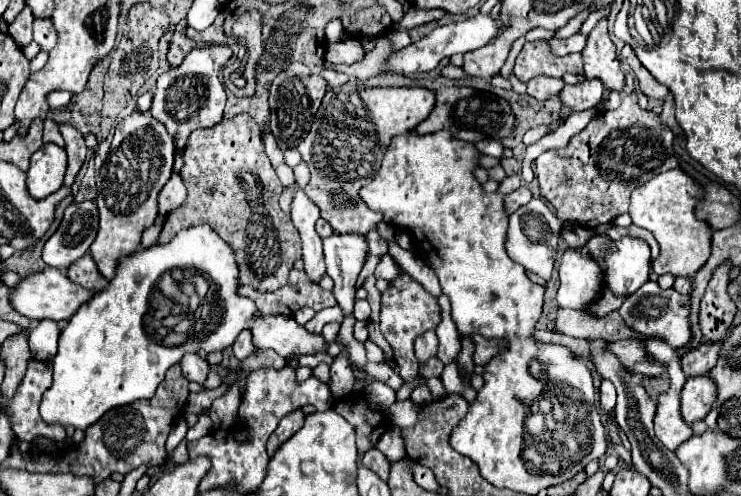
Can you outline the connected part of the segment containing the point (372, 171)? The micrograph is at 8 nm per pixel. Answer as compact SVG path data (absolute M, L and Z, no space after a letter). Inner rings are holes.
M404 86L404 88L368 88L368 100L350 100L348 96L342 96L334 90L324 96L320 112L316 114L316 120L308 132L308 136L300 142L298 152L302 154L302 160L308 164L312 178L304 192L310 200L320 208L320 216L332 224L332 228L340 234L348 232L370 232L382 218L378 218L376 212L372 212L364 202L360 202L358 190L376 176L382 164L382 156L390 146L390 140L396 134L402 134L406 130L416 128L420 120L428 118L428 112L432 112L432 104L436 104L436 94L428 88L420 86ZM362 102L368 102L368 108L362 108Z

